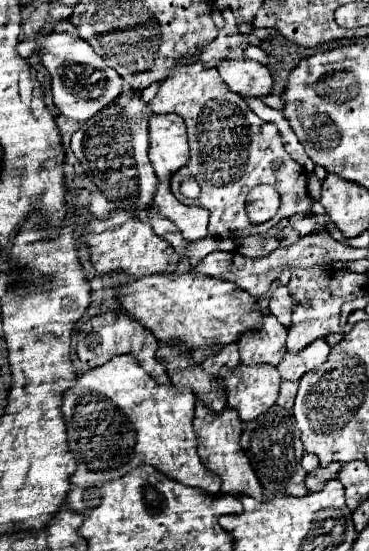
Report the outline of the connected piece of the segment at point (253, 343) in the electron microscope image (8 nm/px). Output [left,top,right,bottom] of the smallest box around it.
[237,315,287,367]

